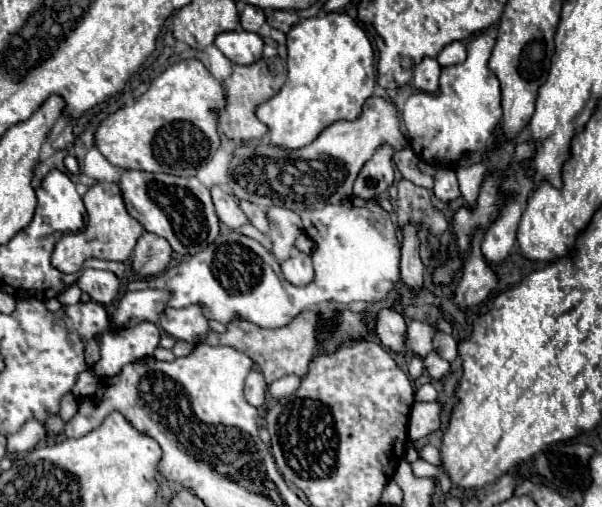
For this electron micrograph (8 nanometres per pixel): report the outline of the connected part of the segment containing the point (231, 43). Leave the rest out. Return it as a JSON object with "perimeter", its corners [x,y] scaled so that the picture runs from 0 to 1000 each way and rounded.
{"perimeter":[[[379,61],[355,77],[355,89],[392,128],[419,128],[435,112],[435,77],[412,61]]]}

